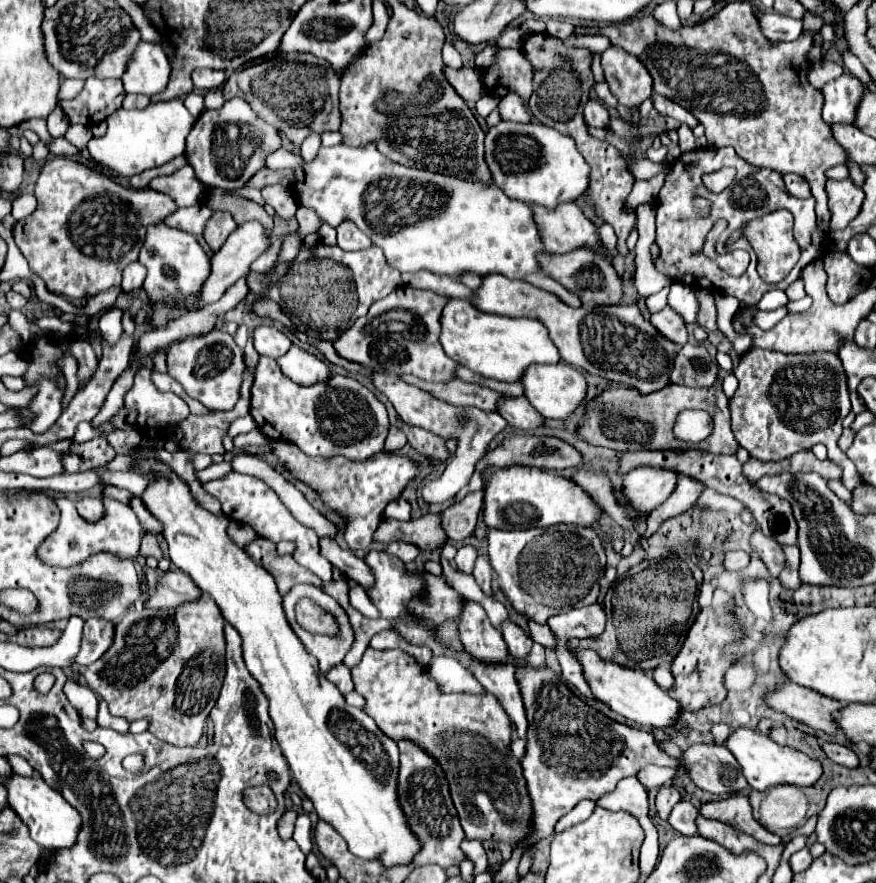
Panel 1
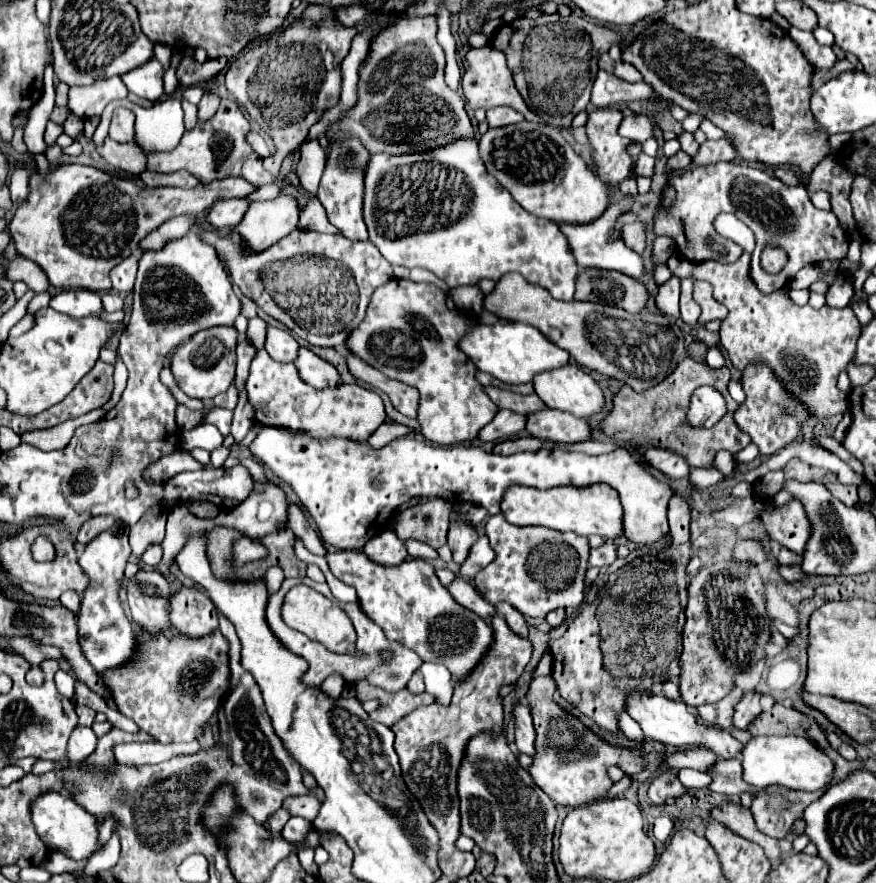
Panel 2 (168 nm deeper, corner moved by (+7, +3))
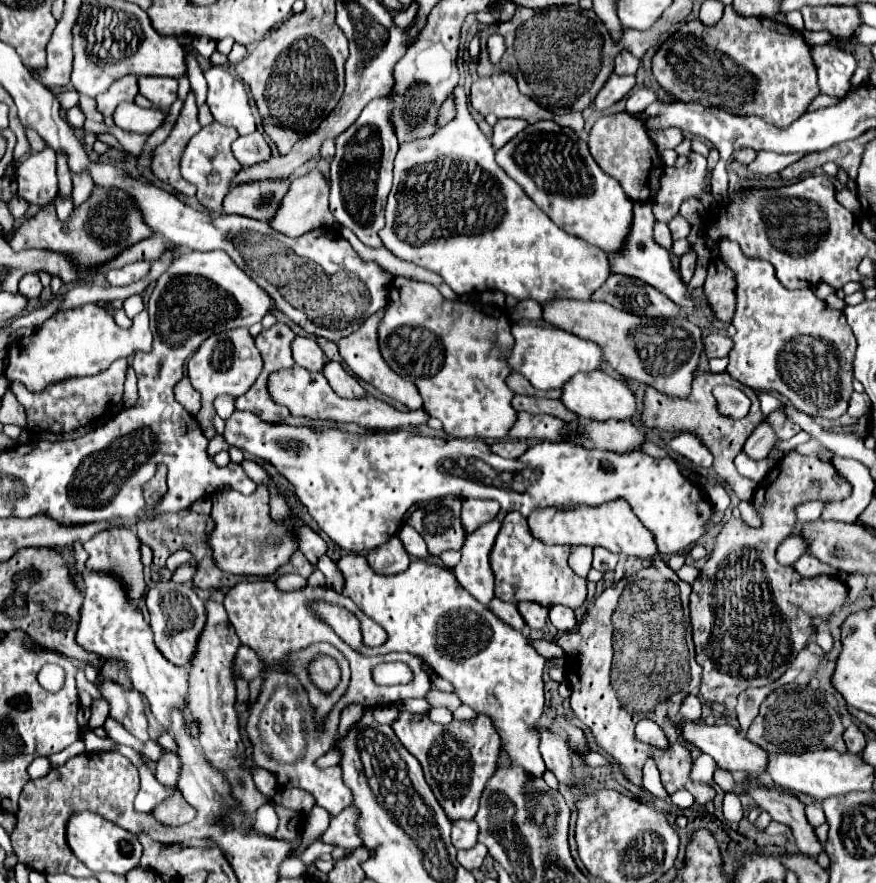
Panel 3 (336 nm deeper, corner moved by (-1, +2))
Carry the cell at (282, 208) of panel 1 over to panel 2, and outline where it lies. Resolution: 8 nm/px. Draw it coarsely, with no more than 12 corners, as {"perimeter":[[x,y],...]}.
{"perimeter":[[248,156],[242,174],[254,188],[274,184],[276,178],[264,172],[262,158]]}

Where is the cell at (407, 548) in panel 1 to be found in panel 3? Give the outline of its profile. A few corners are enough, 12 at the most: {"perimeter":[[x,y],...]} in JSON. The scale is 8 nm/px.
{"perimeter":[[398,537],[368,553],[380,575],[408,569],[408,553]]}

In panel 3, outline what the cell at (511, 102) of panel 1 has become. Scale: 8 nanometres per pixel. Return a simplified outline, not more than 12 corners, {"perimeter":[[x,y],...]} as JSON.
{"perimeter":[[500,119],[494,125],[492,147],[502,149],[528,123]]}

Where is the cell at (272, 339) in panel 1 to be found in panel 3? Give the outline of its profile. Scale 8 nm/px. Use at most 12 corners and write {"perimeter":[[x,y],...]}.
{"perimeter":[[296,337],[294,361],[308,371],[322,371],[324,351],[314,339]]}

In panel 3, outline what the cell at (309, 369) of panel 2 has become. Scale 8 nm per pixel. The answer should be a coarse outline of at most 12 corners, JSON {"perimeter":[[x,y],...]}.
{"perimeter":[[328,361],[324,377],[346,399],[366,397],[358,379],[340,363]]}

